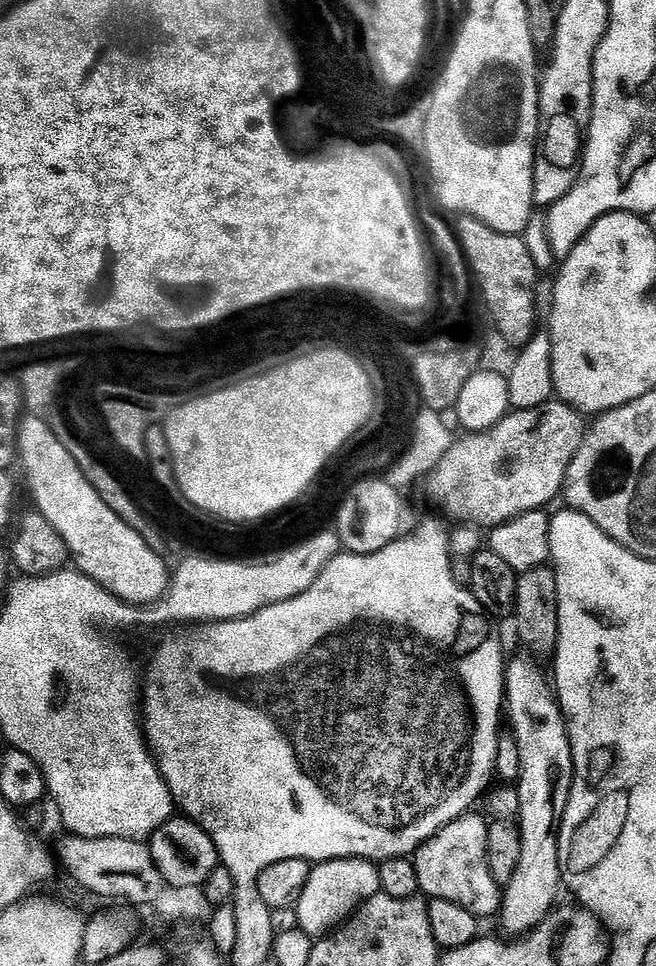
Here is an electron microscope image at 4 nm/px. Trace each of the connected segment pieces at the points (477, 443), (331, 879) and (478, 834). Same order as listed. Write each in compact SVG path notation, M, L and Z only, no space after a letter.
M553 398L537 408L513 411L485 432L461 435L435 468L428 472L428 496L450 519L456 520L452 522L479 526L484 530L494 529L515 516L544 510L552 499L561 495L570 462L574 462L574 454L578 454L584 441L584 420L585 417L576 409Z
M325 860L308 873L308 881L298 898L295 923L307 936L323 938L340 927L370 898L381 895L380 869L370 860Z
M469 814L459 816L438 834L434 834L414 853L414 863L418 870L420 891L425 897L446 902L458 902L477 918L495 917L500 910L501 885L490 874L486 858L487 819Z

